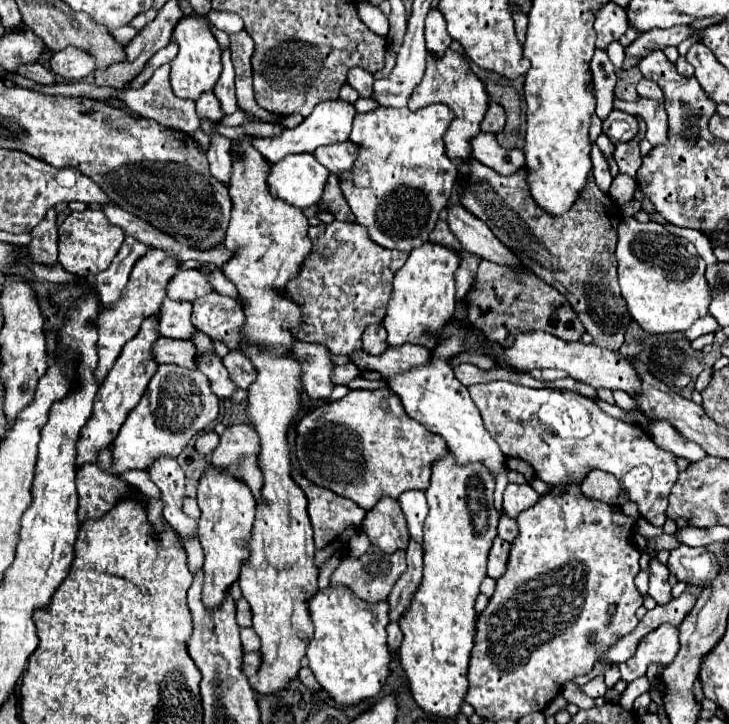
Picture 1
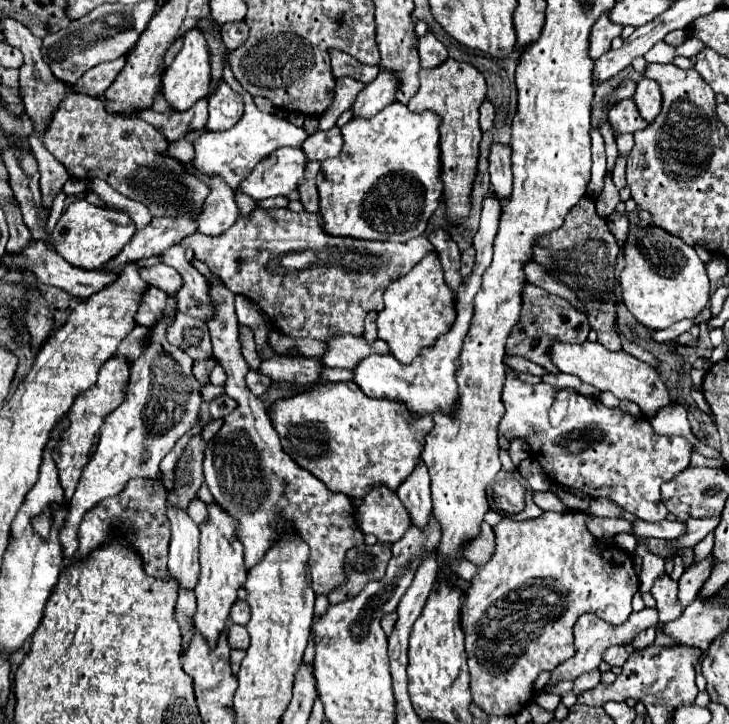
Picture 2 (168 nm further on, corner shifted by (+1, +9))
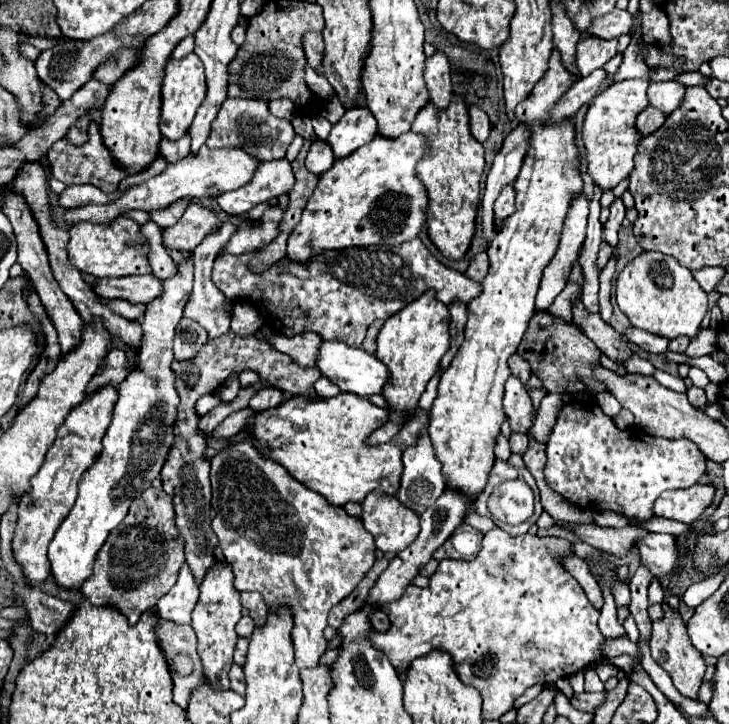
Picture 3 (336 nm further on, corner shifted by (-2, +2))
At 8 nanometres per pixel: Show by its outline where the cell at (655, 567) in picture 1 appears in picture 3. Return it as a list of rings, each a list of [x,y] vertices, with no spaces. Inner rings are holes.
[[[662,602],[662,610],[664,616],[660,620],[654,622],[654,632],[650,638],[650,650],[652,650],[652,658],[670,674],[674,686],[682,692],[682,696],[690,696],[690,698],[698,698],[698,688],[702,684],[702,676],[706,672],[706,664],[702,654],[690,644],[688,640],[688,632],[686,632],[686,624],[682,620],[682,614],[678,610],[674,610],[670,604]]]

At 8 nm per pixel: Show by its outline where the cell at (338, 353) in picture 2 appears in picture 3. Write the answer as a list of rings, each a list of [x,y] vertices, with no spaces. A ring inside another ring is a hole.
[[[304,332],[304,334],[292,336],[292,338],[276,334],[270,340],[270,344],[272,344],[272,348],[288,354],[302,368],[316,368],[322,336],[318,336],[316,332]]]

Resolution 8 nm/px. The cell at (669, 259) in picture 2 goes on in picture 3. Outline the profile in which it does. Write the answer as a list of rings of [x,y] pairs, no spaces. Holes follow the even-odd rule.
[[[644,250],[618,274],[616,302],[634,328],[670,340],[682,334],[694,338],[700,328],[700,322],[708,312],[708,294],[696,282],[692,270],[678,264],[676,258],[654,250]]]

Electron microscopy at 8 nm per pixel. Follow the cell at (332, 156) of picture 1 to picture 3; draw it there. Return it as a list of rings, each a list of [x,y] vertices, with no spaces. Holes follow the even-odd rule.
[[[318,140],[310,146],[310,152],[306,156],[306,168],[314,174],[322,174],[326,170],[330,170],[334,164],[334,152],[332,146],[324,140]]]

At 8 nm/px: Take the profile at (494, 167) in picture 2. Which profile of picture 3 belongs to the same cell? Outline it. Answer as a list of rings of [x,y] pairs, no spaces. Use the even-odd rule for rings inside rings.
[[[508,184],[502,188],[496,204],[494,204],[494,216],[496,216],[496,228],[502,226],[502,220],[514,212],[514,188]]]

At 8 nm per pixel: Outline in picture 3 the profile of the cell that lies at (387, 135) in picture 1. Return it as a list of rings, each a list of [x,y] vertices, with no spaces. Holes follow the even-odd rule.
[[[406,132],[398,138],[386,138],[382,134],[376,134],[370,144],[354,150],[350,156],[338,158],[330,170],[320,174],[314,194],[306,204],[306,212],[302,214],[300,224],[288,238],[288,258],[306,262],[308,256],[322,250],[342,250],[350,246],[372,244],[400,246],[402,242],[418,238],[428,220],[428,194],[422,180],[416,176],[416,164],[424,158],[428,150],[430,142],[422,134]]]

